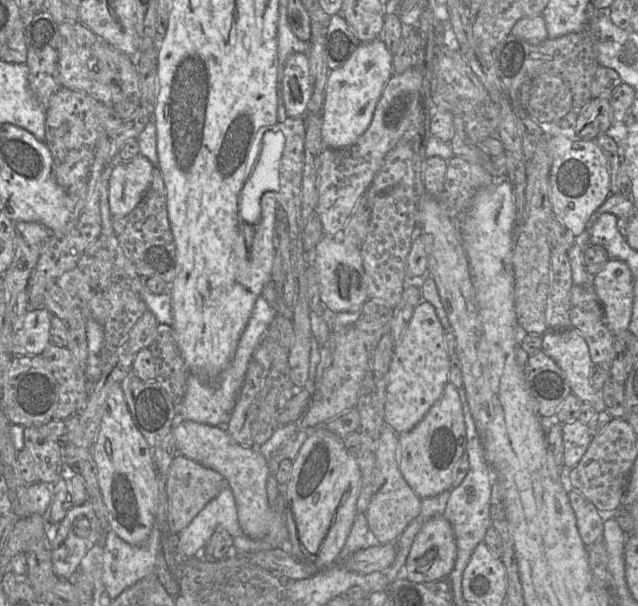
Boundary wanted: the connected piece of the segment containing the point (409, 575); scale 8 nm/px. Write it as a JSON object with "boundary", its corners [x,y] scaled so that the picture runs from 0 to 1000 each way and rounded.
{"boundary":[[[693,850],[680,853],[652,883],[632,952],[652,962],[697,955],[712,936],[715,917],[716,901],[705,861]]]}

